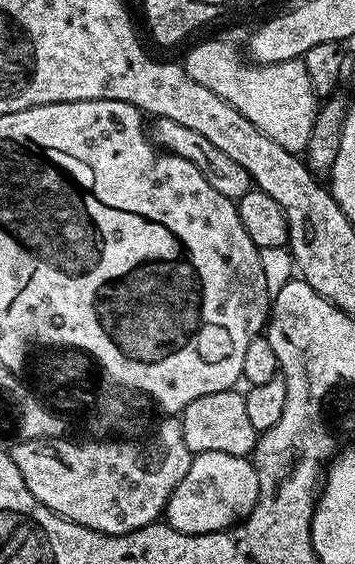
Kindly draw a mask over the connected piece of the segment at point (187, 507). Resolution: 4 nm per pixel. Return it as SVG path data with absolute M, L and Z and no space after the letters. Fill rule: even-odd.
M230 453L193 454L186 477L170 493L166 522L187 535L205 535L235 527L254 509L258 501L258 473L251 458Z

